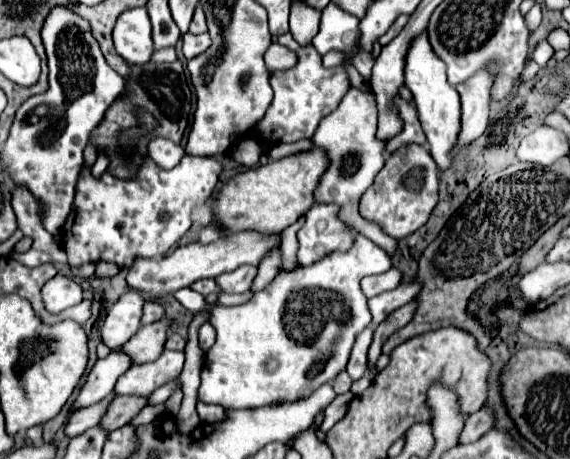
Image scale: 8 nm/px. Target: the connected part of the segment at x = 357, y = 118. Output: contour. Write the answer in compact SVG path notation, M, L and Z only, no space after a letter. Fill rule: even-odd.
M351 86L351 90L343 96L343 102L319 124L319 130L315 130L313 144L325 152L329 158L329 166L323 172L317 188L315 188L315 202L319 204L337 204L339 206L339 220L347 226L359 230L367 238L371 238L375 244L379 244L387 254L395 252L397 240L389 238L377 224L371 224L357 214L357 198L373 184L375 174L381 170L385 156L385 142L375 140L377 134L377 102L375 94L371 90L361 90Z

